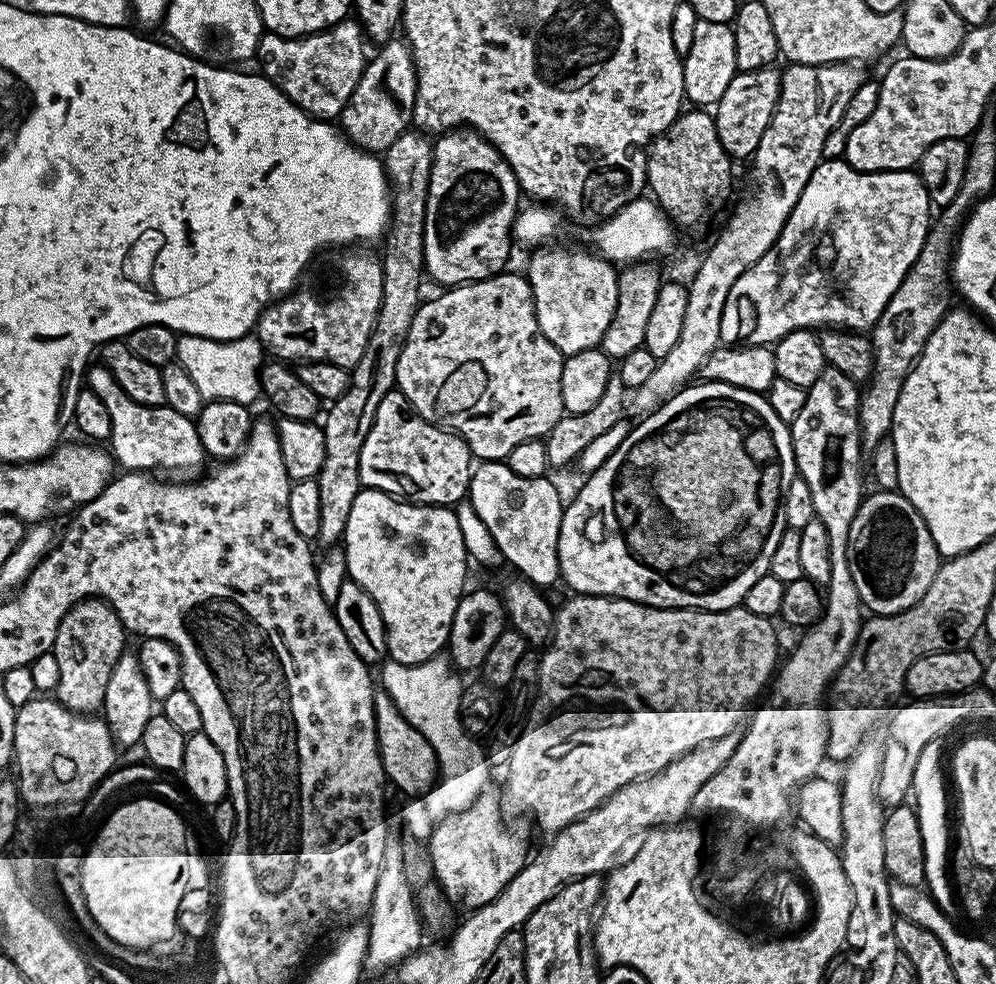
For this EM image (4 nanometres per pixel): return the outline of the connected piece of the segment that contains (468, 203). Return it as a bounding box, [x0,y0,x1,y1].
[424,128,522,286]

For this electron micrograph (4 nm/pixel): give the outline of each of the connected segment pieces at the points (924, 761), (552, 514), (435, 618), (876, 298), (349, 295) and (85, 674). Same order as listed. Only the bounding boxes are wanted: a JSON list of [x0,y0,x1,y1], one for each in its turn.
[[911,740,958,917],[466,460,565,590],[342,487,470,664],[722,159,934,334],[254,250,384,369],[52,598,126,714]]

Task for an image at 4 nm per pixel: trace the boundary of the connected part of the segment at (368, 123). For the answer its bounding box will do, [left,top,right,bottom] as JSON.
[338,38,416,154]

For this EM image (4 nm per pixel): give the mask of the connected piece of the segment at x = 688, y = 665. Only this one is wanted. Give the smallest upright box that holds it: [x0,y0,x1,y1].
[502,594,778,834]

